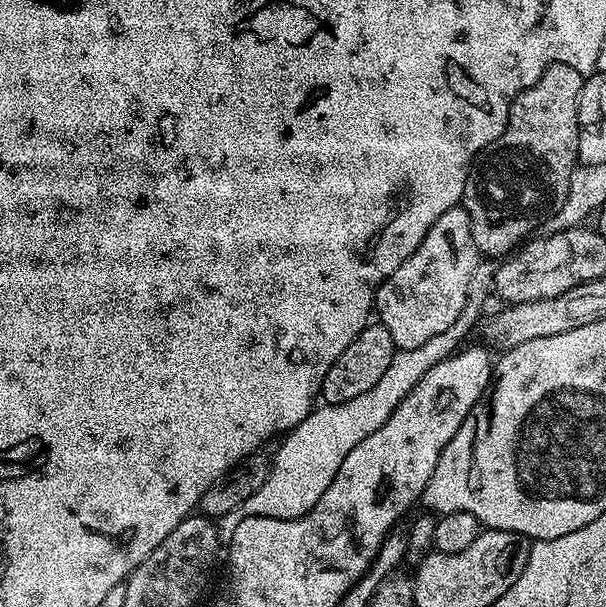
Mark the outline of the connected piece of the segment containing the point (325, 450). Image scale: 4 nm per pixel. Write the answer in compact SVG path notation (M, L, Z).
M480 263L474 278L471 279L465 306L457 322L449 326L445 334L437 334L437 338L429 338L425 346L417 346L413 350L398 349L393 362L389 362L384 376L370 390L365 390L365 394L360 394L358 398L352 398L349 402L316 407L299 425L286 433L278 441L279 449L274 449L269 478L265 478L265 486L261 486L257 494L249 497L239 507L238 512L230 512L225 518L226 523L234 526L249 516L295 520L313 510L313 506L317 506L317 498L321 498L321 494L329 490L329 482L337 478L337 470L341 470L345 454L349 454L353 446L365 442L365 438L369 438L373 430L381 430L389 414L393 414L393 410L401 406L409 390L413 390L413 386L417 386L417 382L421 382L424 374L433 366L437 366L437 362L452 355L466 341L463 339L474 328L475 323L476 326L480 323L484 315L483 307L487 304L487 295L490 297L493 292L493 268L487 264L490 263Z

